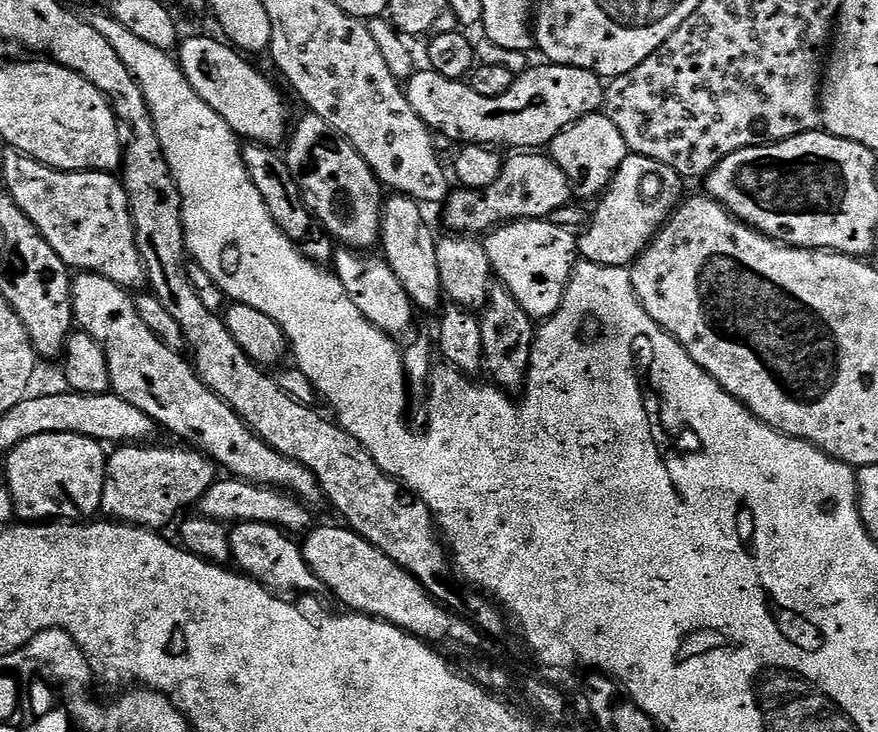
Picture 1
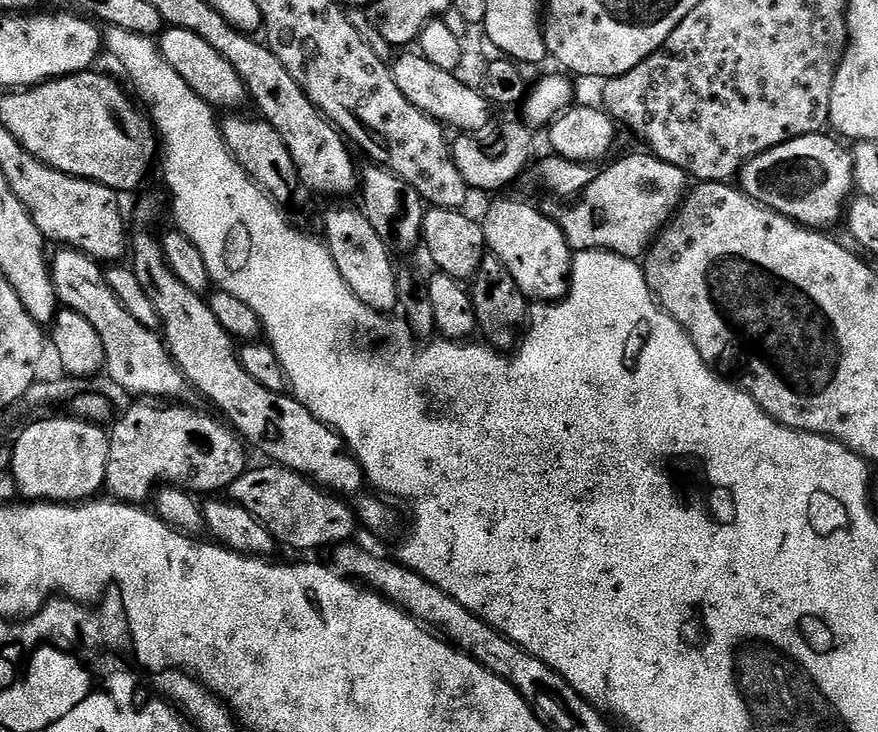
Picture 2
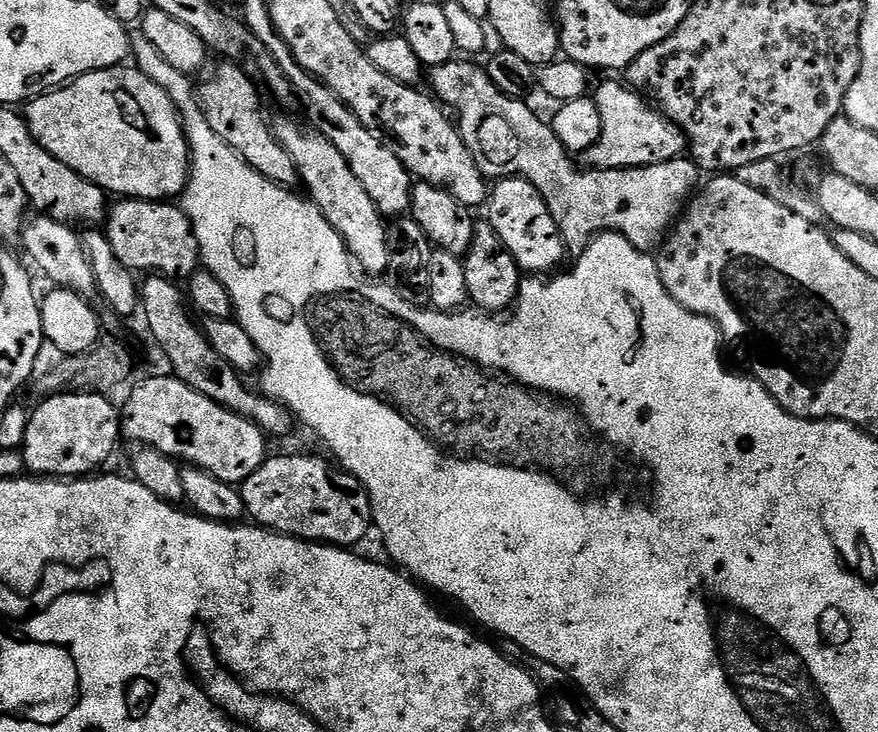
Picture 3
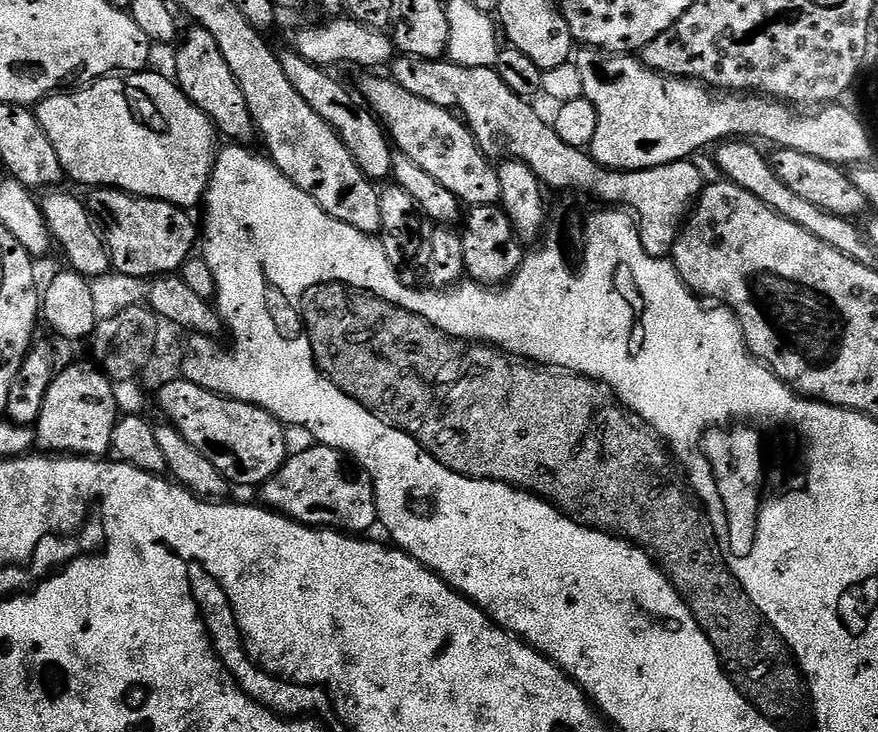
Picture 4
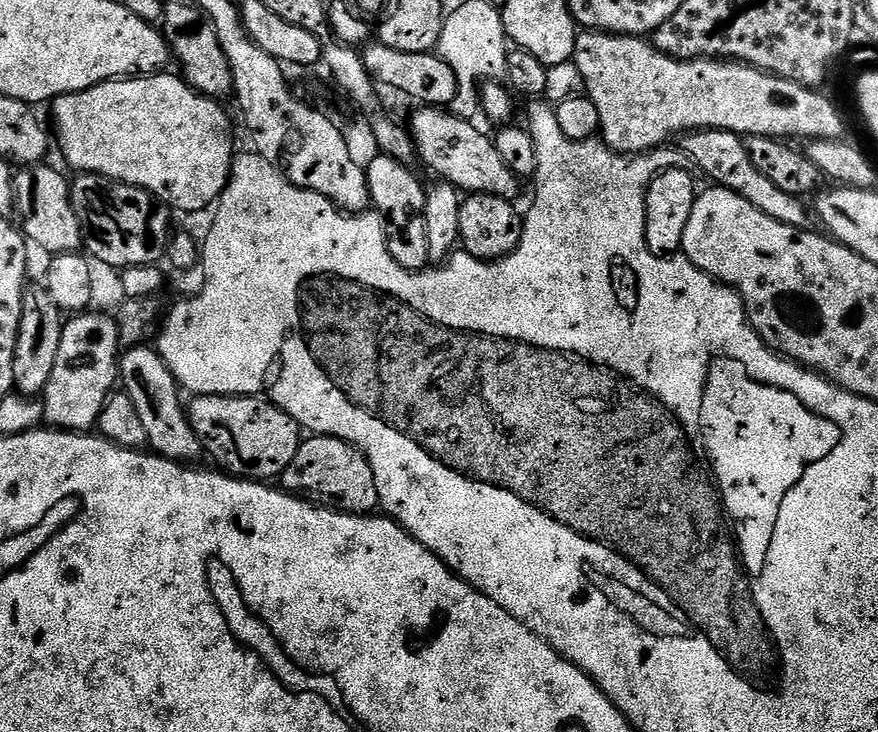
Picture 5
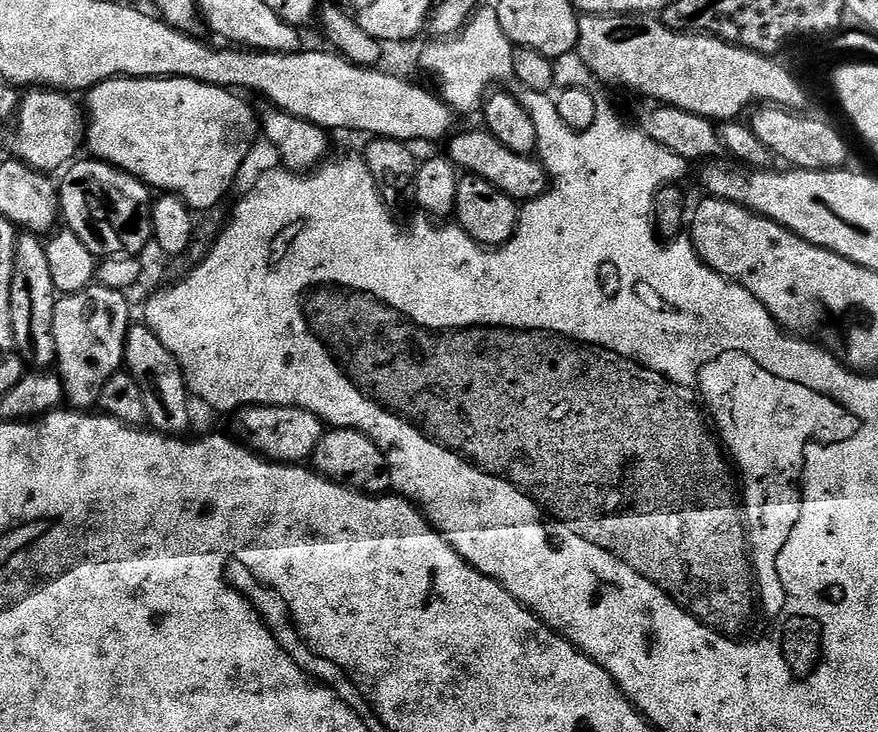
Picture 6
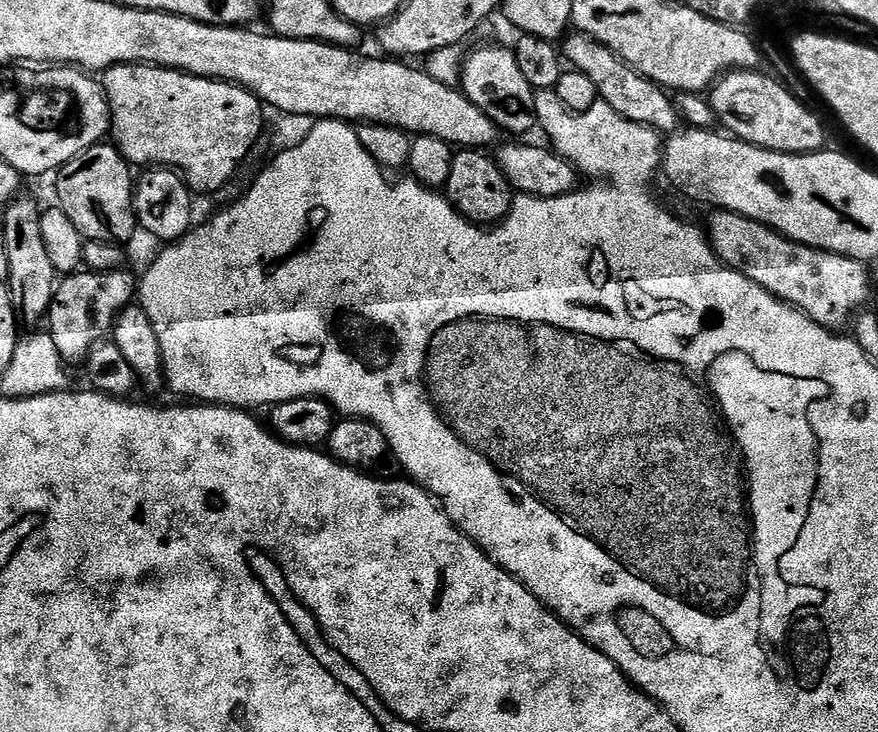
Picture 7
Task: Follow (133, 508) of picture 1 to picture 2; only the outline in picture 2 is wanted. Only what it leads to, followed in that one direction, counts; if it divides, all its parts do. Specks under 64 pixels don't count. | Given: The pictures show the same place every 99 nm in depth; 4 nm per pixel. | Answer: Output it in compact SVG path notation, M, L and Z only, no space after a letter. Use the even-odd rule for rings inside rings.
M136 402L136 405L110 428L110 454L106 462L106 478L104 488L115 499L126 504L143 505L144 499L151 497L158 486L175 486L192 494L220 494L231 489L232 484L250 467L249 449L235 428L215 415L207 416L196 408L183 408L180 402L160 402L164 404L148 404L152 402Z

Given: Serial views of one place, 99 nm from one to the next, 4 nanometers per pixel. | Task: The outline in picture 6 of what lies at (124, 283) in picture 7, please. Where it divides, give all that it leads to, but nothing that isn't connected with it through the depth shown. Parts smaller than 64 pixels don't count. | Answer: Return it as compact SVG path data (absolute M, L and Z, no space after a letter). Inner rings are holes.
M96 282L80 292L61 295L56 301L55 367L60 368L58 379L64 388L64 399L73 409L95 409L106 382L125 367L124 347L128 345L128 329L134 320L128 309L128 298L125 293Z

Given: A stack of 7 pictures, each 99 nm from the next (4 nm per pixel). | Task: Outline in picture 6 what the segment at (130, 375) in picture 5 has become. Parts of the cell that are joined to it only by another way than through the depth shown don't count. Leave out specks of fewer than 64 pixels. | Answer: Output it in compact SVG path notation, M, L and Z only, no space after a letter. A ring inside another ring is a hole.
M136 322L129 327L128 345L124 347L124 363L138 386L142 386L142 402L146 402L148 424L164 436L183 437L187 433L184 431L192 424L192 412L188 409L188 384L176 356L170 354L166 346L162 346L147 323Z

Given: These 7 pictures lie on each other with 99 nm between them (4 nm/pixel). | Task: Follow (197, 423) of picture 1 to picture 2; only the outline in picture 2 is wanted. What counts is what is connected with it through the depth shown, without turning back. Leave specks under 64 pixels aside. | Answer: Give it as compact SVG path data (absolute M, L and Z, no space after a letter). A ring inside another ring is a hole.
M64 246L56 251L60 252L51 253L50 256L54 290L58 294L61 305L67 311L82 314L82 318L86 318L86 322L90 322L90 326L94 326L94 330L98 330L98 334L102 338L104 363L109 378L122 391L133 392L136 398L151 397L148 396L151 392L161 392L164 395L161 397L164 398L180 398L184 388L186 389L186 381L180 372L180 367L168 355L168 345L153 329L142 326L142 322L138 322L134 318L130 318L130 314L126 314L126 306L122 306L122 302L118 300L114 290L110 290L105 269L91 256L86 255L85 252L79 252L76 248Z

